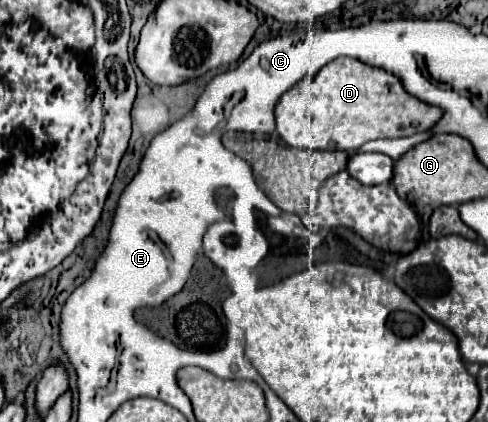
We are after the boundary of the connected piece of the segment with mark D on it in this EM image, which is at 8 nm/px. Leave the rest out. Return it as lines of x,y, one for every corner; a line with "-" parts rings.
336,58
314,76
310,86
304,86
304,82
292,86
276,102
274,112
276,132
288,146
304,150
344,150
348,154
370,140
426,132
442,116
440,108
406,94
396,76
354,58

